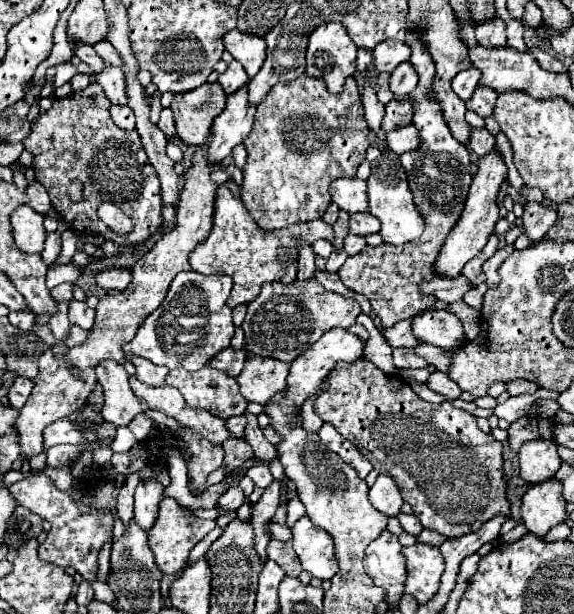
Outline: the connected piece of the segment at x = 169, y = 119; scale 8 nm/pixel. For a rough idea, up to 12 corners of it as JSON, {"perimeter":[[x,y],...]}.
{"perimeter":[[170,107],[160,111],[156,125],[166,137],[176,133],[174,115]]}

